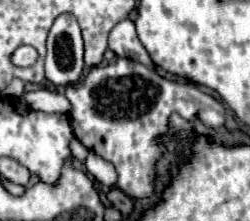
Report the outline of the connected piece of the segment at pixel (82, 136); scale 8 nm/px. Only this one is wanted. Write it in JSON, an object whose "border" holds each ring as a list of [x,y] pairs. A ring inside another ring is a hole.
{"border":[[[117,58],[107,66],[91,68],[79,84],[67,84],[65,96],[71,102],[69,120],[75,138],[97,156],[109,160],[119,178],[117,188],[127,196],[147,198],[153,194],[155,164],[161,158],[163,144],[155,138],[167,134],[167,120],[173,112],[195,118],[199,124],[219,128],[225,124],[225,106],[217,98],[201,92],[197,86],[185,88],[183,82],[171,82],[155,70],[127,58]]]}

